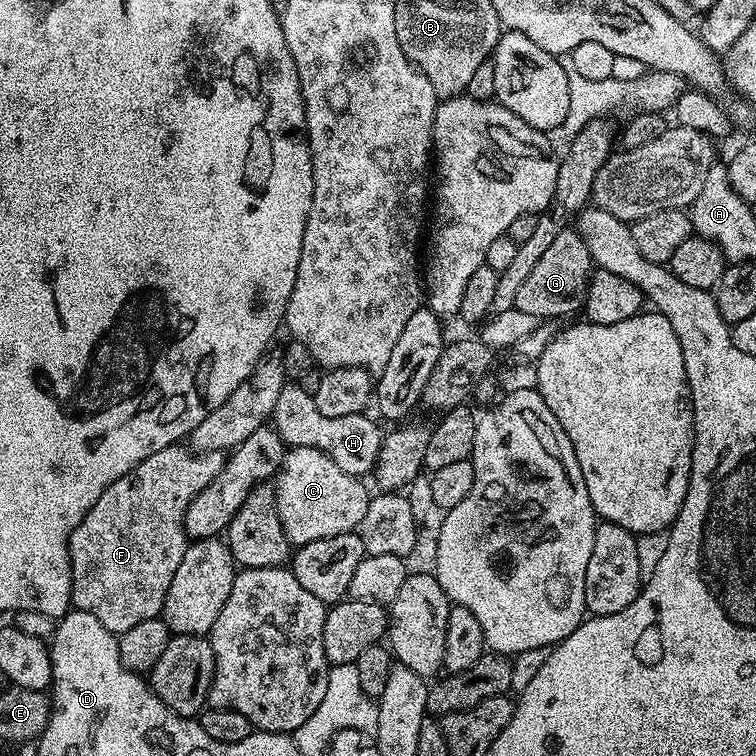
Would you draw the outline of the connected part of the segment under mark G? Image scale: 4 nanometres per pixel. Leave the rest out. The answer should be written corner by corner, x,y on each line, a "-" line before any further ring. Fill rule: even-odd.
571,227
560,229
558,238
550,242
550,247
542,253
542,258
534,262
530,278
522,282
516,295
516,308
525,314
534,314
537,321
548,322
551,316
568,316
571,312
579,313
584,307
584,296
588,293
588,280
594,274
594,265
586,242
582,242
580,233

